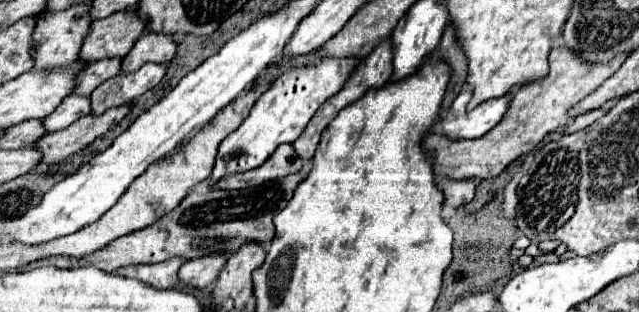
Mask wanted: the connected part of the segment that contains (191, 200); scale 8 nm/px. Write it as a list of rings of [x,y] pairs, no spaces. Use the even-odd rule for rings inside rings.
[[[298,171],[294,175],[286,175],[280,179],[272,179],[262,183],[254,189],[240,189],[240,191],[222,191],[222,189],[210,189],[206,193],[188,193],[178,207],[174,207],[170,213],[166,213],[162,219],[158,219],[154,225],[134,231],[130,235],[124,235],[112,243],[108,243],[104,249],[84,255],[84,257],[48,257],[40,259],[36,263],[30,263],[26,267],[20,267],[18,271],[30,271],[44,265],[54,265],[58,269],[76,269],[92,265],[104,273],[112,273],[126,265],[138,265],[138,263],[160,263],[172,257],[184,257],[184,259],[196,259],[210,253],[236,253],[244,243],[268,243],[274,237],[274,223],[272,217],[280,213],[288,201],[294,195],[294,189],[304,181],[306,173]]]

